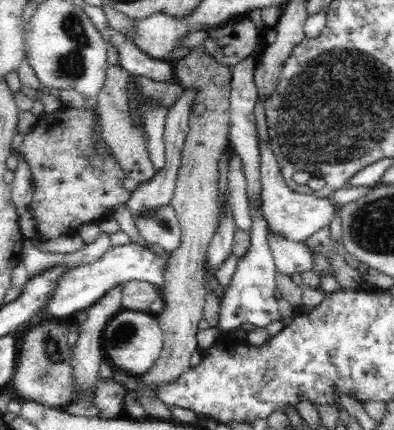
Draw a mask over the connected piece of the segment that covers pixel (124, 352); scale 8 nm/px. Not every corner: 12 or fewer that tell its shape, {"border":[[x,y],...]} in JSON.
{"border":[[123,309],[103,328],[103,357],[140,377],[162,351],[149,312]]}

